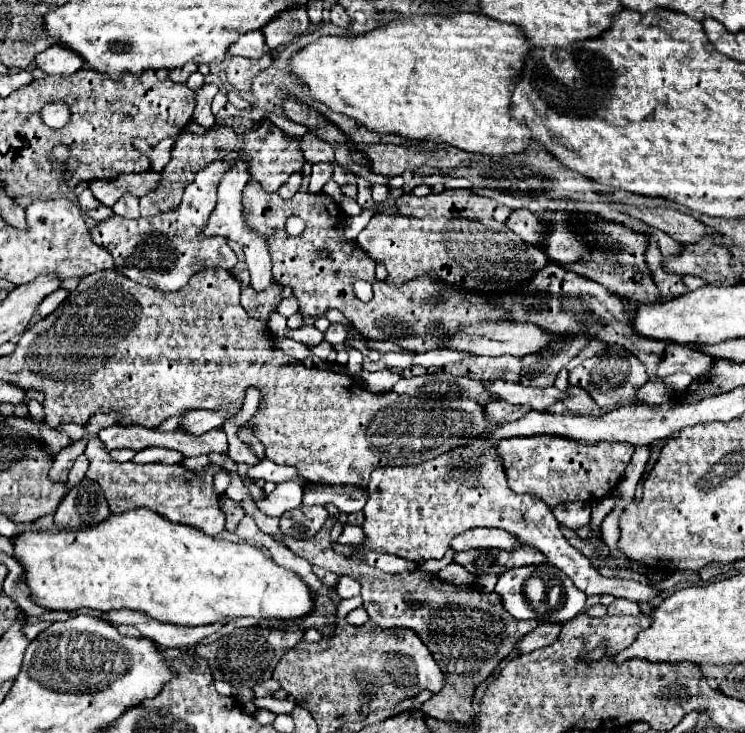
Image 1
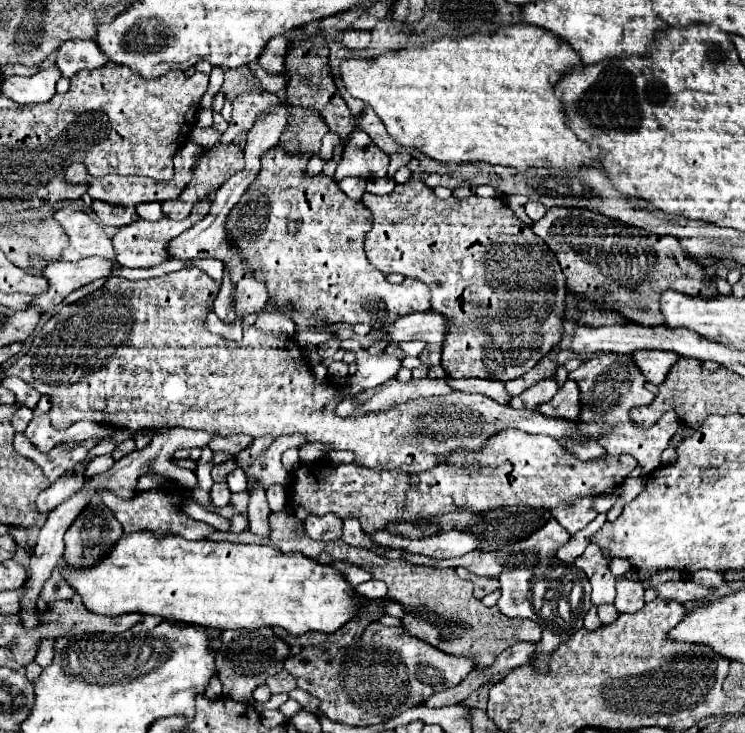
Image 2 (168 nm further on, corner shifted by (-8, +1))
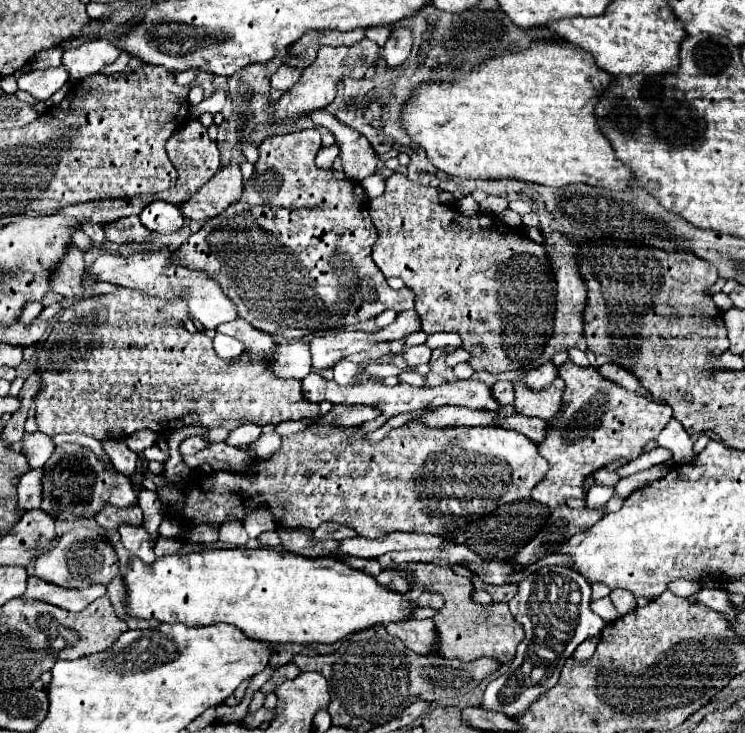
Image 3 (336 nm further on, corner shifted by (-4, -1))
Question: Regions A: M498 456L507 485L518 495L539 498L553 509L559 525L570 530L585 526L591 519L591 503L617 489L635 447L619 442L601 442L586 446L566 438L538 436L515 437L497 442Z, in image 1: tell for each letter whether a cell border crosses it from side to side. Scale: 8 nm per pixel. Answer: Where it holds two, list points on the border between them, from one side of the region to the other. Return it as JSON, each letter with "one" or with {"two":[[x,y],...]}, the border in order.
{"A":{"two":[[590,503],[581,500],[570,501],[558,504],[553,509]]}}

